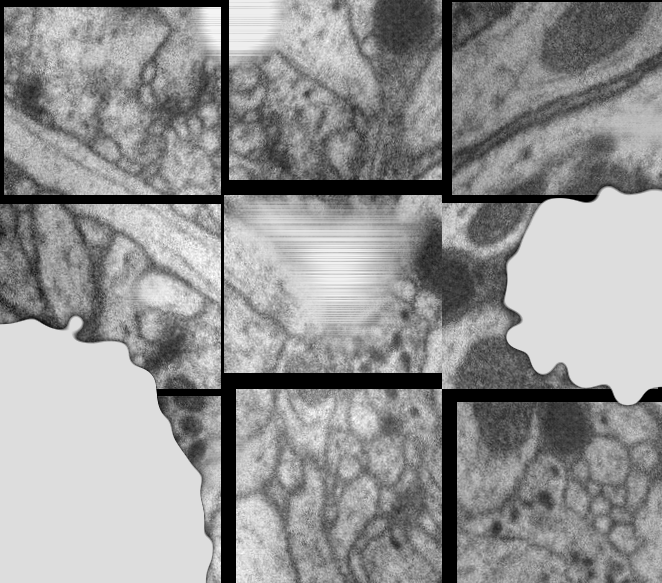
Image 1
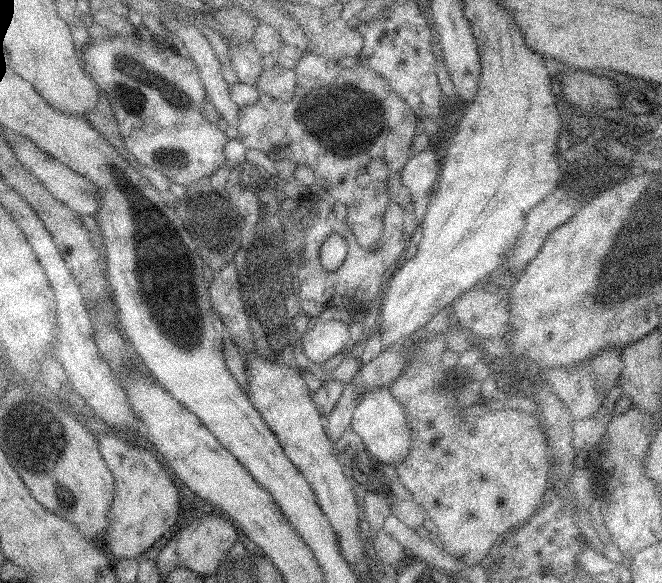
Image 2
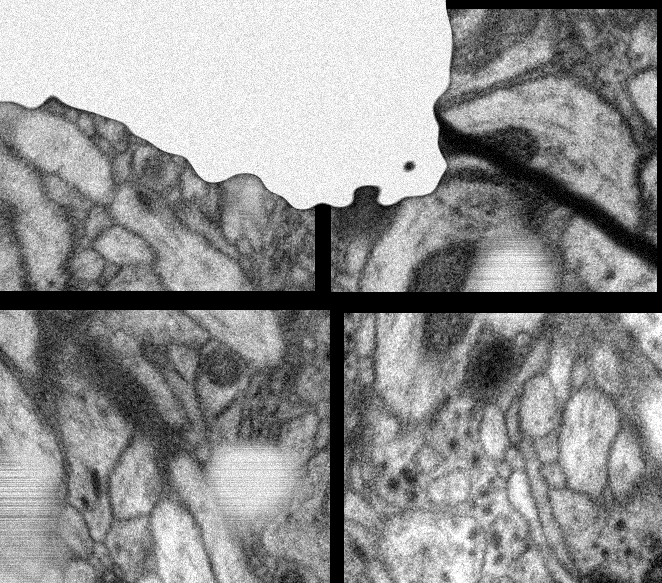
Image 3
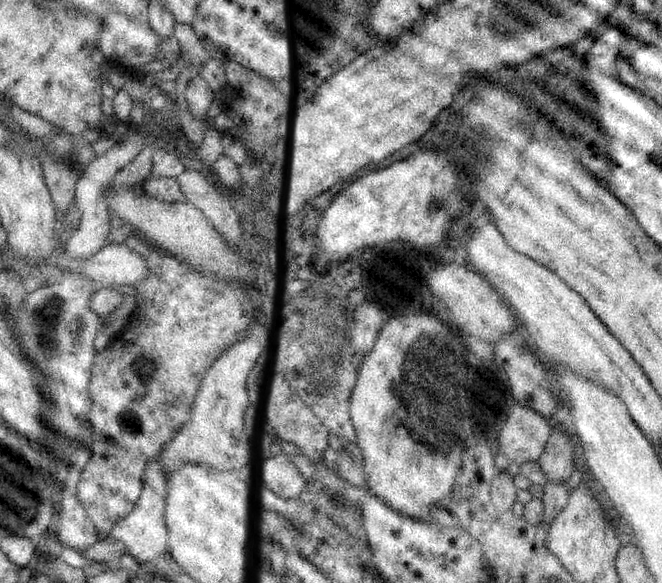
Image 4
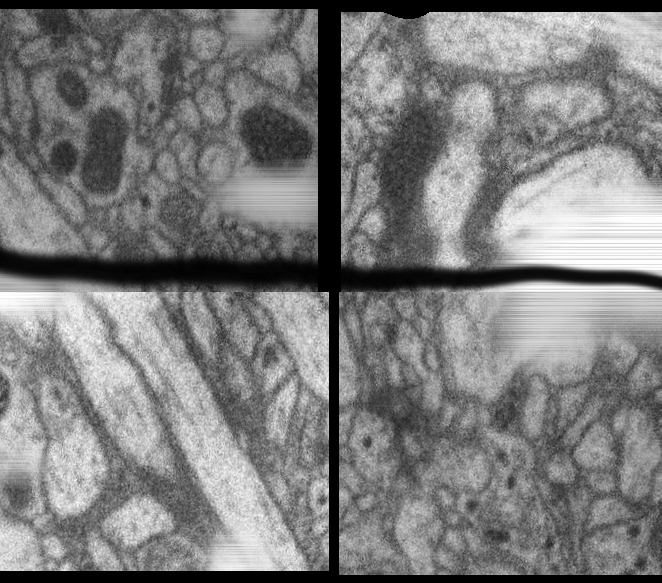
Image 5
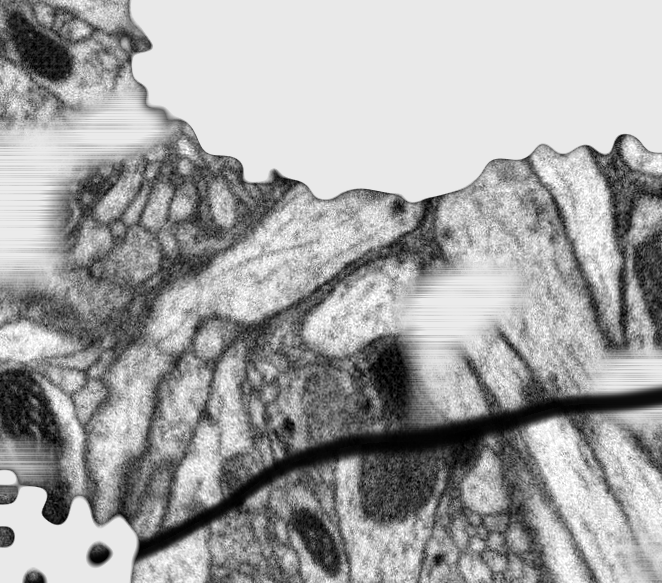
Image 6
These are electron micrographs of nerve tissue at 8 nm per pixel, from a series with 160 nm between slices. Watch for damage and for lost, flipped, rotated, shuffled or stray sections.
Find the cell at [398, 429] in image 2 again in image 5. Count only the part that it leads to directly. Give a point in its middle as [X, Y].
[321, 358]

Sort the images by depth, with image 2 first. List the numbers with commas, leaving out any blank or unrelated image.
2, 5, 3, 1, 4, 6

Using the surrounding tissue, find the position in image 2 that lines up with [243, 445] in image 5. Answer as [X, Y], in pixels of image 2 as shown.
[301, 470]

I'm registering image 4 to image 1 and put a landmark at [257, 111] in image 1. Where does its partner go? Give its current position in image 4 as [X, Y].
[216, 115]

